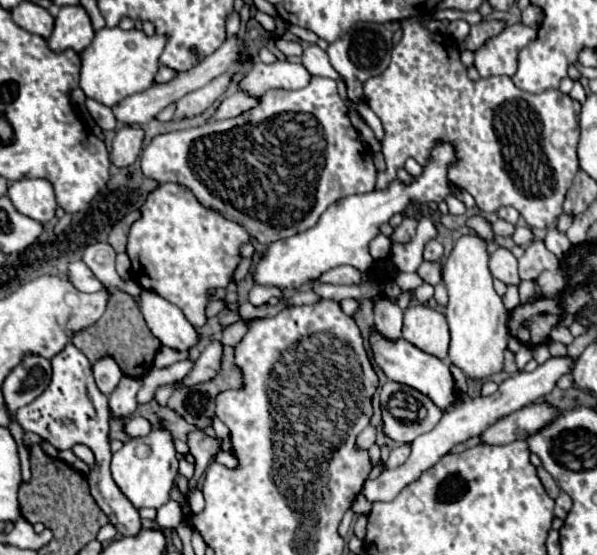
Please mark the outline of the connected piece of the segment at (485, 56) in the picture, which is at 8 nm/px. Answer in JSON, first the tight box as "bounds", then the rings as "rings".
{"bounds":[475,23,535,77],"rings":[[[523,23],[509,25],[501,33],[489,37],[475,51],[475,67],[481,77],[513,75],[517,71],[517,53],[535,39],[535,29]]]}

